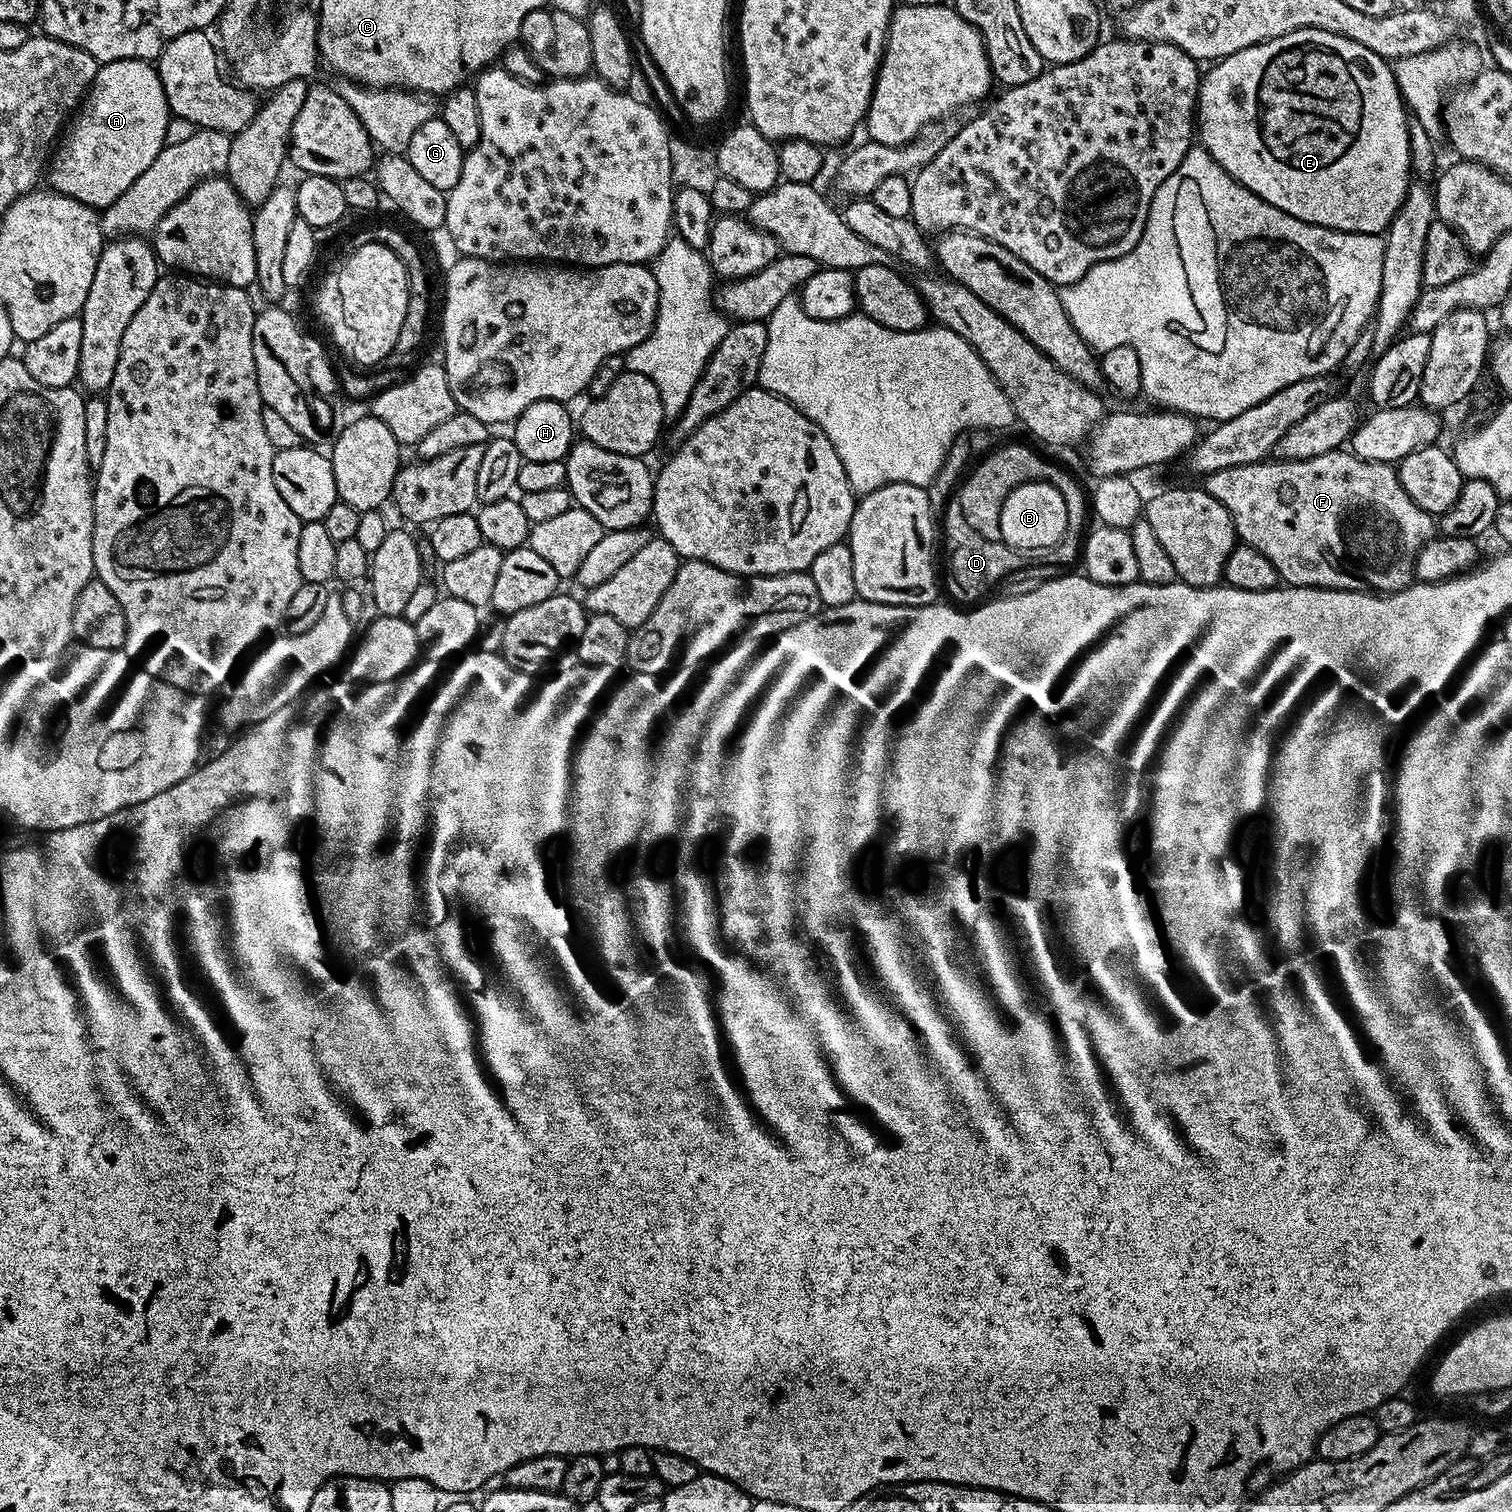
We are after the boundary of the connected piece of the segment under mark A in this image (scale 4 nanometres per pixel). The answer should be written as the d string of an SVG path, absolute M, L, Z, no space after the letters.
M115 60L109 64L100 64L82 107L75 113L51 153L50 167L46 172L46 180L52 183L49 184L51 191L61 192L63 196L74 198L97 210L109 208L144 173L146 166L158 158L165 145L169 119L168 103L159 71L149 61Z

